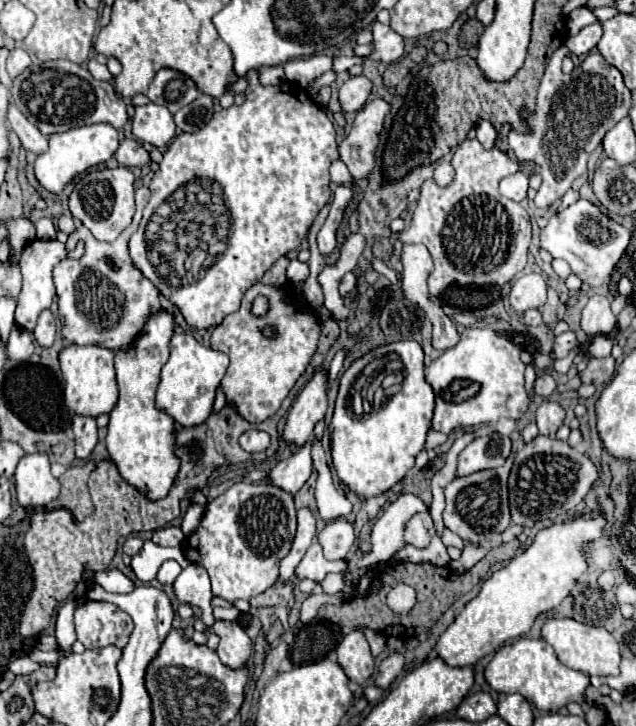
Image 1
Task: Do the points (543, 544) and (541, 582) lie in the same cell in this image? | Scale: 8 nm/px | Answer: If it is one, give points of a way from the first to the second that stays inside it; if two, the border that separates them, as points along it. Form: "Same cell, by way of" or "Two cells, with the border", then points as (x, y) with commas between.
Same cell, by way of (538, 582)

